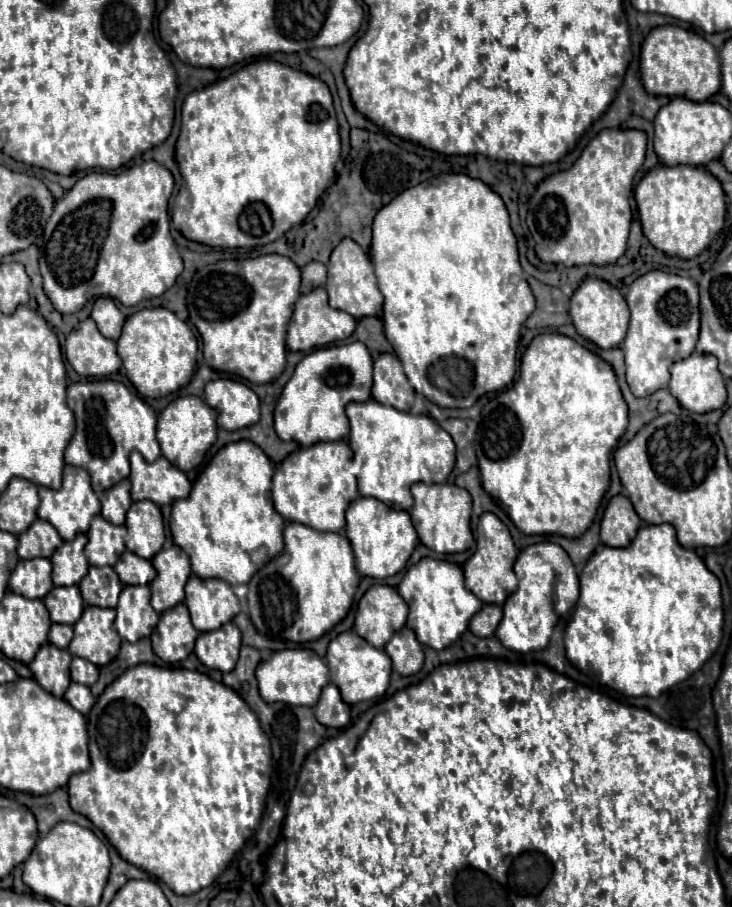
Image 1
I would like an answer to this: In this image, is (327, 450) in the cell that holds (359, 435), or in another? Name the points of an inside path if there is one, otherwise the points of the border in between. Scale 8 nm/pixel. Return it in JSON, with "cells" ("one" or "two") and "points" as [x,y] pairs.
{"cells":"two","points":[[350,432],[350,441],[348,443],[350,443],[354,455],[364,461],[362,463],[362,473],[360,473],[360,479],[358,480]]}

